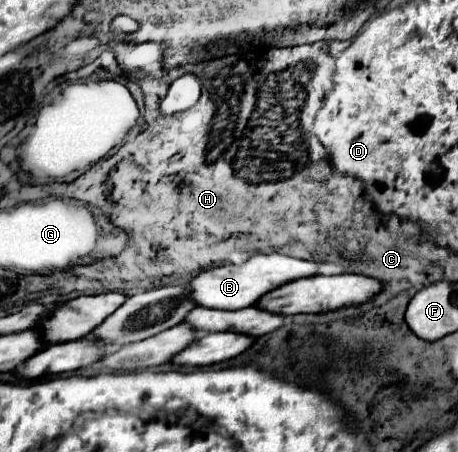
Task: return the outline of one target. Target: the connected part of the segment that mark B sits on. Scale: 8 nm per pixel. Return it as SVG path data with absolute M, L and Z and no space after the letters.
M269 253L269 255L253 255L245 265L221 265L215 269L207 269L199 273L191 283L189 289L193 289L193 301L201 307L213 307L213 309L245 309L255 305L265 293L291 283L295 279L313 277L319 271L321 261L315 259L295 259L281 253Z

